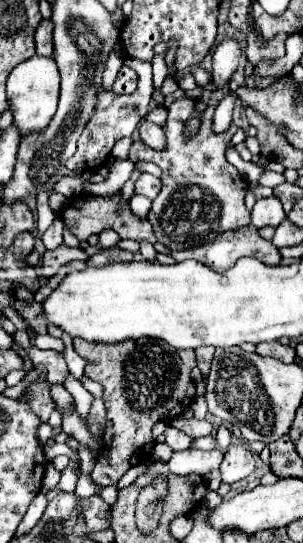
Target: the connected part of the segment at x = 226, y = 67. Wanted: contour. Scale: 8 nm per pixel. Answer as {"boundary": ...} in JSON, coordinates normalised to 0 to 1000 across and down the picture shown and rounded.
{"boundary":[[[743,70],[703,96],[703,133],[696,133],[696,147],[710,155],[710,162],[736,162],[769,133],[782,129],[782,114],[795,103],[795,81]]]}

